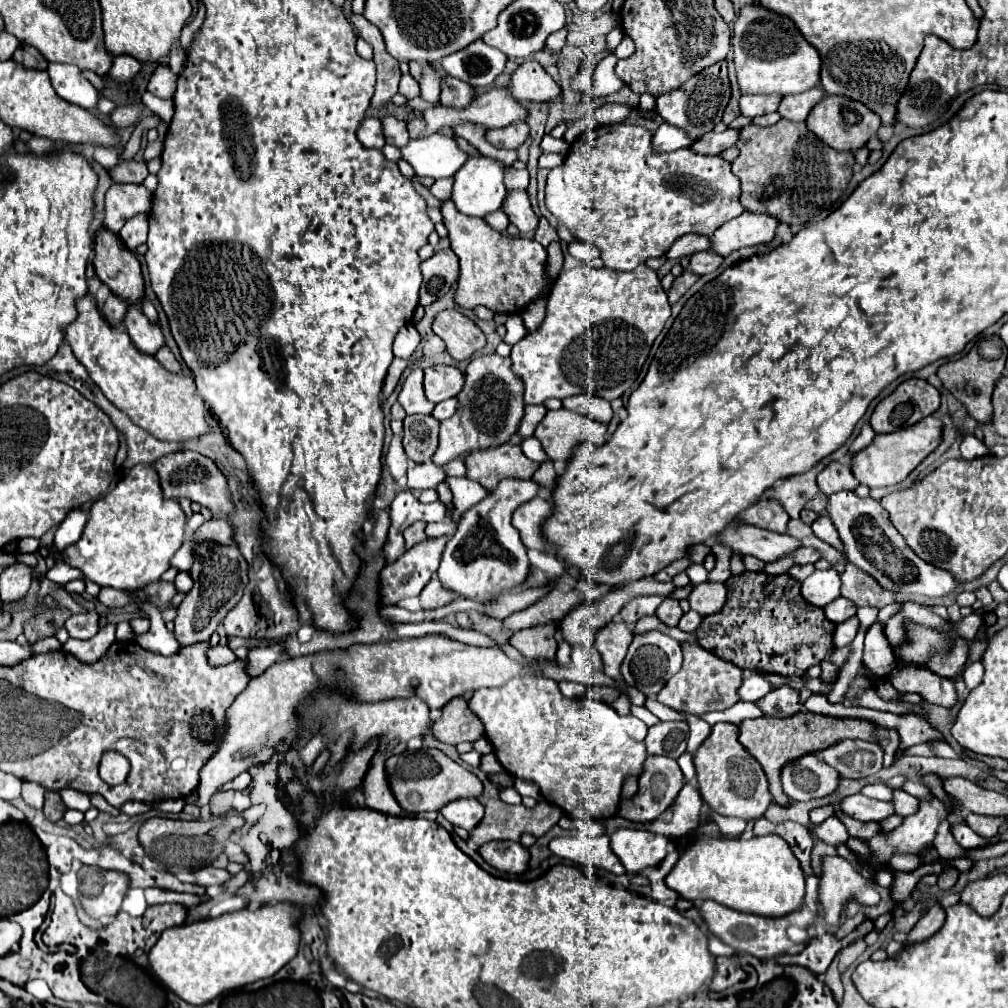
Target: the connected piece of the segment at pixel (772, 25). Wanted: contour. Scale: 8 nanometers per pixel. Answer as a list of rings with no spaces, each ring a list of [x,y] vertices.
[[[760,2],[746,4],[732,30],[732,48],[734,48],[734,64],[738,72],[738,84],[742,94],[796,94],[796,92],[806,92],[820,82],[820,54],[816,48],[812,48],[800,30],[794,26],[794,22],[778,12],[772,12],[764,8]]]

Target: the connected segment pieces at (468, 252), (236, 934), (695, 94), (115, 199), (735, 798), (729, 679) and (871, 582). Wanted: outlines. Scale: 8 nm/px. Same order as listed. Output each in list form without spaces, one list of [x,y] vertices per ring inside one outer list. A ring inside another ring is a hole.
[[[442,200],[440,212],[448,228],[450,247],[460,260],[458,292],[454,296],[458,306],[470,310],[486,306],[498,314],[518,314],[550,292],[552,280],[546,274],[546,248],[542,244],[528,238],[502,236],[484,220],[460,214],[452,200]],[[484,240],[488,240],[488,246],[484,246]]]
[[[276,904],[168,928],[148,952],[151,974],[188,1004],[208,1004],[222,992],[270,978],[288,964],[298,952],[298,914],[292,904]]]
[[[720,60],[708,66],[708,70],[700,70],[700,74],[688,78],[680,90],[672,90],[672,94],[660,94],[660,98],[656,98],[656,108],[668,124],[684,128],[694,140],[698,140],[706,132],[712,132],[714,124],[722,120],[722,110],[726,106],[726,98],[730,100],[730,94],[732,90],[728,80],[728,66],[726,60]]]
[[[112,184],[106,192],[106,216],[104,226],[112,232],[120,228],[134,214],[150,212],[152,194],[142,184]]]
[[[720,722],[714,732],[706,738],[694,756],[698,792],[712,812],[732,818],[742,818],[746,822],[764,816],[764,810],[772,804],[772,794],[768,790],[768,780],[760,764],[742,748],[738,742],[738,726],[730,722]]]
[[[680,642],[680,646],[684,650],[684,664],[680,672],[676,672],[658,692],[658,700],[672,710],[686,712],[686,714],[698,714],[698,716],[706,712],[720,712],[720,710],[734,706],[740,700],[738,686],[744,680],[744,670],[734,666],[732,662],[726,662],[706,652],[696,642]]]
[[[846,564],[846,572],[842,572],[842,596],[852,600],[856,606],[876,606],[884,608],[894,602],[894,592],[882,590],[882,586],[870,576],[864,574],[858,566]]]

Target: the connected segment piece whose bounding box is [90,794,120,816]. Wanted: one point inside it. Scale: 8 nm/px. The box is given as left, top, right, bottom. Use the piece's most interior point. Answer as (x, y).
(97, 801)

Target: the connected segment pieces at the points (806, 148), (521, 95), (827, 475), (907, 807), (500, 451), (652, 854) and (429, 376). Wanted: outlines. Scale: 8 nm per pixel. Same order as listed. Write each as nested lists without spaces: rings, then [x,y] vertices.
[[[780,120],[774,126],[756,126],[750,124],[742,128],[740,140],[736,144],[740,148],[740,156],[732,162],[732,172],[740,178],[742,184],[742,196],[740,202],[750,212],[766,212],[776,216],[780,222],[786,222],[790,226],[808,226],[824,220],[836,206],[838,198],[846,190],[850,178],[852,178],[852,166],[854,166],[854,154],[852,152],[838,152],[830,146],[826,146],[816,134],[812,134],[804,122],[788,122]]]
[[[526,60],[512,74],[508,90],[518,100],[548,102],[562,94],[562,88],[546,74],[546,70],[536,60]]]
[[[830,462],[818,474],[818,486],[824,494],[834,494],[840,490],[854,490],[858,486],[850,464],[846,462]]]
[[[894,790],[894,800],[891,800],[891,803],[894,804],[896,814],[900,814],[900,816],[914,814],[918,810],[918,806],[920,806],[920,800],[912,798],[904,790]]]
[[[502,444],[498,448],[488,448],[472,452],[464,460],[466,478],[480,482],[486,490],[494,490],[502,478],[532,478],[538,470],[538,462],[524,456],[518,444]]]
[[[620,828],[610,834],[610,848],[630,874],[660,864],[666,856],[666,846],[668,840],[662,834],[646,830]]]
[[[432,366],[424,372],[424,390],[430,402],[440,402],[444,398],[456,396],[464,386],[464,374],[454,366]]]

